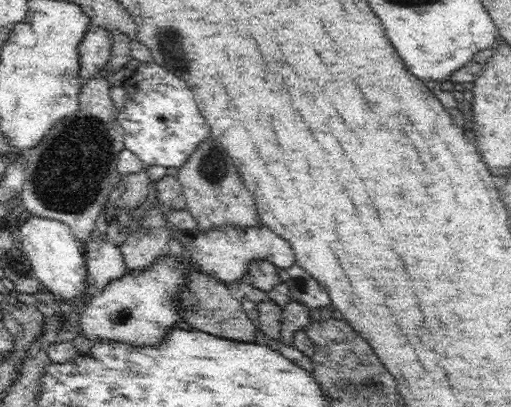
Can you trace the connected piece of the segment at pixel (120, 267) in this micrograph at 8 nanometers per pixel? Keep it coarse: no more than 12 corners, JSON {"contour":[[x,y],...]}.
{"contour":[[89,237],[84,254],[95,290],[128,272],[120,247]]}

